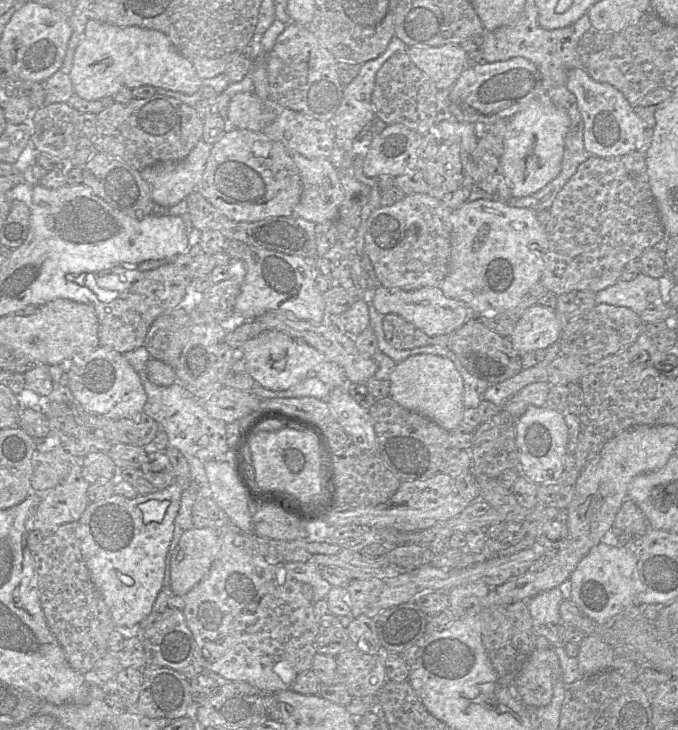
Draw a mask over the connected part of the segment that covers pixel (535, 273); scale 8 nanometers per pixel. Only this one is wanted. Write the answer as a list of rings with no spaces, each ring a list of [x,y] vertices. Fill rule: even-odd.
[[[478,199],[475,201],[467,201],[460,207],[454,209],[451,213],[451,245],[449,269],[440,284],[440,288],[444,295],[449,298],[457,299],[464,302],[472,312],[479,315],[497,314],[517,306],[521,300],[528,294],[529,289],[541,280],[541,275],[545,265],[545,253],[548,248],[548,239],[546,235],[545,225],[537,218],[536,212],[528,208],[513,207],[499,200]]]

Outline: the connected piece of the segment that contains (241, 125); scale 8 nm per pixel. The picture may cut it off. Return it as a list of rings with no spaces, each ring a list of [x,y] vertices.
[[[238,92],[228,104],[227,117],[238,129],[261,130],[262,100],[255,93]]]

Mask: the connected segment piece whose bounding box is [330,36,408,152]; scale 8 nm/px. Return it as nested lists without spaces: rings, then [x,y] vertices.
[[[394,36],[386,50],[377,58],[361,64],[357,76],[348,85],[344,86],[340,104],[330,120],[335,129],[335,145],[339,149],[344,150],[344,152],[350,152],[355,139],[359,137],[360,131],[374,119],[374,107],[371,97],[376,74],[390,56],[395,53],[406,52],[407,48],[408,46],[403,41]]]

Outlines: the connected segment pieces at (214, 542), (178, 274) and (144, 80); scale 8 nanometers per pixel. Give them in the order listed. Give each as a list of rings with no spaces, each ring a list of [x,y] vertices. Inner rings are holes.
[[[212,528],[185,531],[170,560],[170,589],[184,597],[209,572],[221,548],[221,532]]]
[[[166,263],[157,269],[139,271],[115,267],[110,273],[97,274],[100,287],[117,290],[118,297],[105,303],[86,287],[88,304],[92,305],[99,322],[99,344],[124,354],[144,345],[153,321],[166,311],[185,305],[191,299],[191,277],[186,266]]]
[[[90,19],[75,49],[69,77],[74,94],[86,101],[98,101],[121,89],[143,85],[184,94],[193,94],[202,86],[191,62],[174,48],[164,33],[135,26],[118,27]]]

